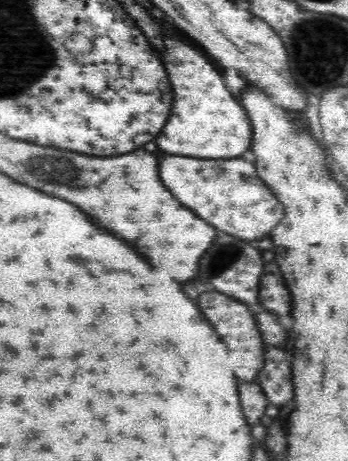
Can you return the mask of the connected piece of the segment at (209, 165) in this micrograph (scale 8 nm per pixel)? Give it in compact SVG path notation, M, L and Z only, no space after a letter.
M166 156L160 162L160 180L186 208L218 230L242 240L258 240L272 232L284 218L284 208L258 180L254 164L234 160L194 160L186 156Z

